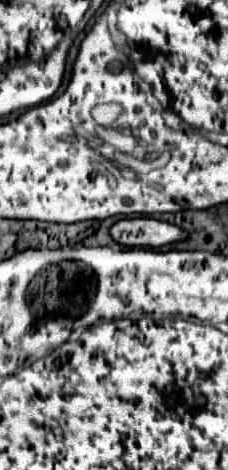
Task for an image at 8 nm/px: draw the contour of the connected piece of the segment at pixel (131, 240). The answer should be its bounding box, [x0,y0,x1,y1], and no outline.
[109,218,185,248]

